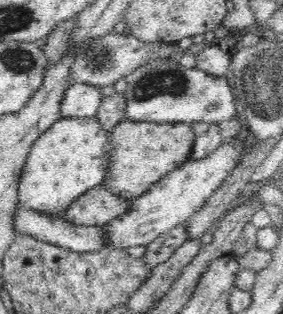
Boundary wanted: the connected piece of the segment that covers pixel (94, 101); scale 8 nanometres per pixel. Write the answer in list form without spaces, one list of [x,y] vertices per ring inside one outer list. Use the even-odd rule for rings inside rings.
[[[71,84],[67,87],[61,103],[62,118],[95,117],[103,94],[94,84]]]

